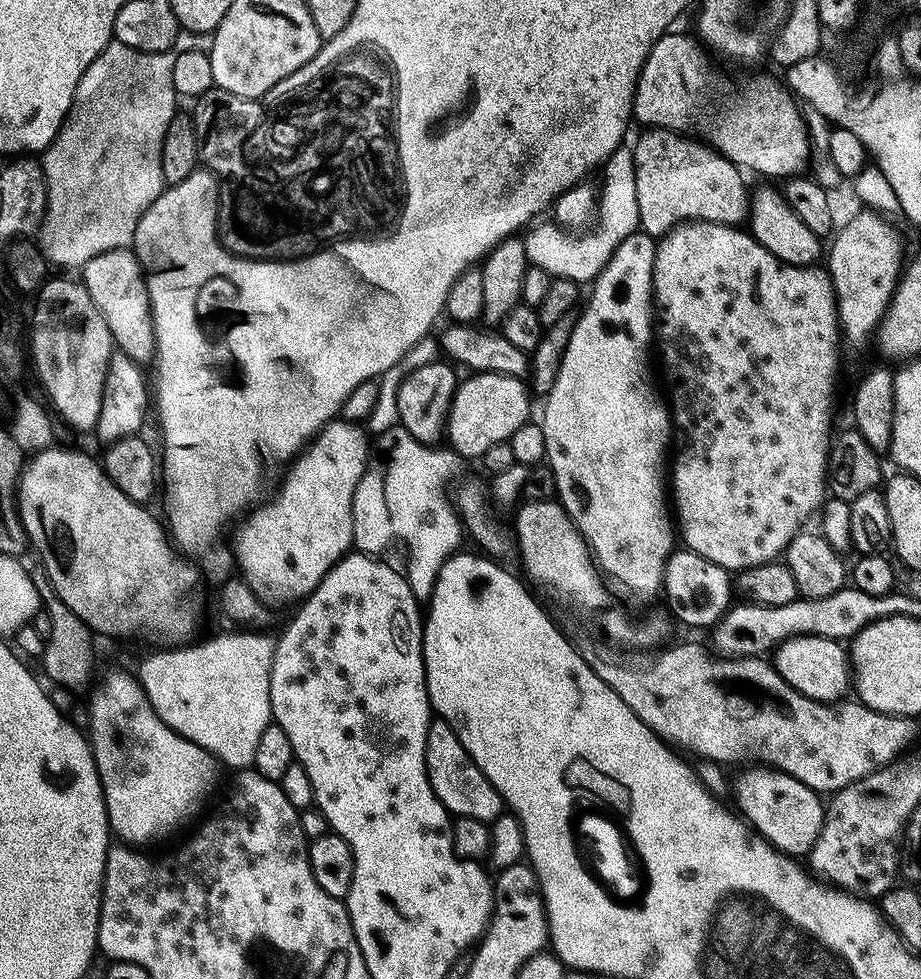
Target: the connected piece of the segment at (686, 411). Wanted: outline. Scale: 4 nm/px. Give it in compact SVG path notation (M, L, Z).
M690 220L682 224L677 224L663 236L659 237L656 245L656 257L654 258L654 274L652 275L652 291L654 293L654 304L658 309L658 344L660 340L660 360L664 363L664 380L668 383L667 403L670 405L670 419L674 425L675 431L680 432L684 440L675 441L674 452L676 448L676 461L670 464L670 496L674 501L674 516L678 521L678 532L684 535L683 543L692 552L702 554L702 558L710 558L718 566L728 569L729 573L735 574L741 568L753 568L759 564L766 564L775 561L777 557L787 548L798 533L805 527L804 524L812 515L817 515L818 509L826 500L826 473L828 471L828 454L830 445L834 439L832 432L832 395L836 392L836 371L840 368L840 352L842 353L842 337L840 335L840 326L836 314L836 291L832 288L832 278L827 271L820 266L809 266L799 268L793 264L783 264L770 250L766 250L755 240L747 231L731 224L715 224L709 220Z

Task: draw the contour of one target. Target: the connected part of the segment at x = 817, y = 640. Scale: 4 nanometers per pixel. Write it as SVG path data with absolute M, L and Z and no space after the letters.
M792 636L776 645L774 665L785 682L806 698L836 702L844 696L843 692L850 688L850 656L839 640L821 636Z

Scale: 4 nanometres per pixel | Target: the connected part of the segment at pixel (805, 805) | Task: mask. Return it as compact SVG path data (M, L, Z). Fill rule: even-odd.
M750 766L743 770L746 771L740 773L734 782L735 807L739 815L779 852L793 858L807 857L824 821L826 804L821 793L779 769Z

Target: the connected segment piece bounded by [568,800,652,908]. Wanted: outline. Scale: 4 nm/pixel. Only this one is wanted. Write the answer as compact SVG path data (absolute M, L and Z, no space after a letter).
M576 800L572 812L568 812L568 840L572 840L572 853L583 858L599 880L608 896L608 904L616 904L616 908L623 904L640 908L640 904L648 900L648 892L652 892L652 876L648 876L648 868L644 868L644 856L640 856L632 832L620 826L615 813L601 804L580 804L580 800Z

